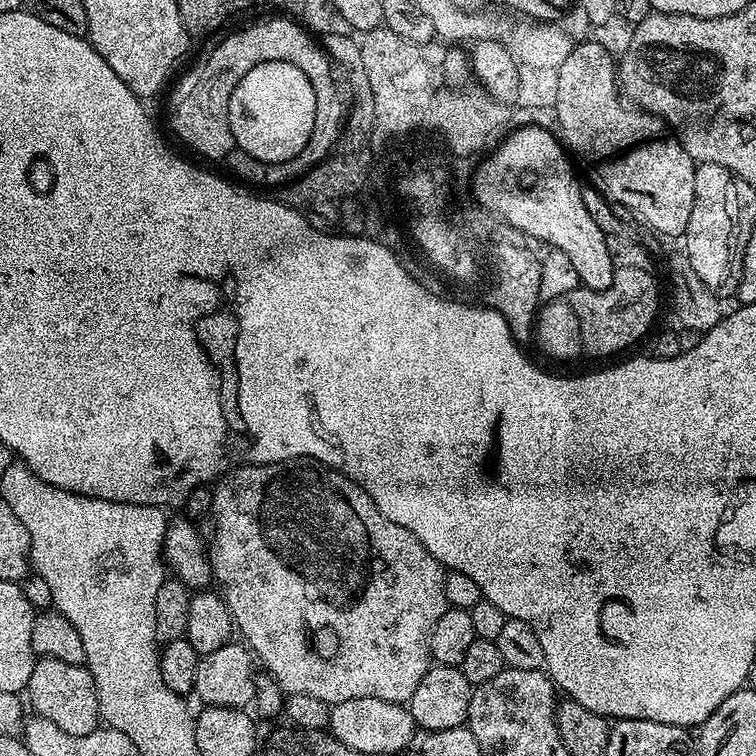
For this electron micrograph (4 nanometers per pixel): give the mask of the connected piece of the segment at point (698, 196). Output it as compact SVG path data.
M697 164L694 174L694 210L690 210L690 226L686 226L682 237L683 255L687 256L690 266L715 296L721 298L735 297L738 282L742 278L742 266L746 258L746 250L732 250L726 254L728 244L728 214L724 206L726 186L728 186L728 170L726 166L713 164Z

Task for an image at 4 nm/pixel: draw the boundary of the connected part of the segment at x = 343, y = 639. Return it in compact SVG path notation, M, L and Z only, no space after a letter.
M307 458L273 464L242 464L231 472L225 472L212 488L210 516L212 520L216 519L207 549L215 583L220 583L219 591L228 603L239 635L240 632L244 635L243 643L262 666L264 663L263 669L276 680L284 694L310 694L313 698L322 698L322 702L329 706L350 698L382 698L395 704L404 704L412 699L414 690L418 690L418 682L422 682L430 667L428 643L434 622L442 618L448 603L444 593L445 569L436 561L434 554L430 554L430 550L426 550L426 546L422 546L422 542L418 542L418 538L406 530L406 526L390 522L390 518L378 510L370 494L366 494L366 490L358 487L349 476Z

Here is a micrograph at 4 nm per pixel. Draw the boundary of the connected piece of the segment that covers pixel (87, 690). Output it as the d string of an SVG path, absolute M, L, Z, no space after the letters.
M39 657L34 666L34 674L30 674L26 700L35 715L54 722L54 726L58 726L58 730L66 730L66 734L85 736L101 727L96 683L84 664L58 662L58 658Z

